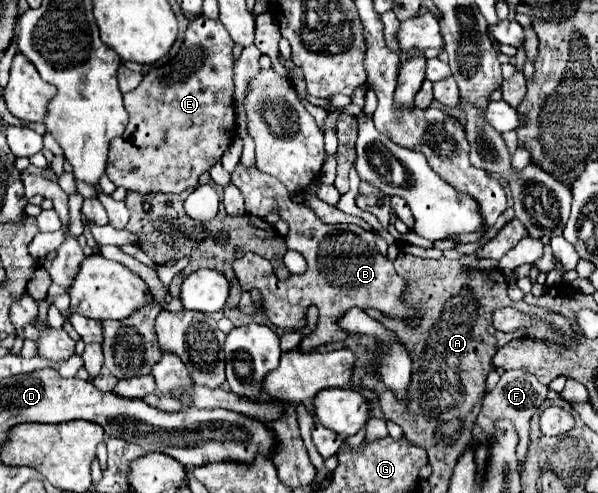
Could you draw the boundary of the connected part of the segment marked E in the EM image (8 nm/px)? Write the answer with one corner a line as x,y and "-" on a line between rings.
205,16
189,20
183,44
175,58
163,66
151,66
141,84
123,94
125,110
129,112
129,124
119,138
111,140
107,176
115,186
139,192
143,196
163,192
179,194
187,188
195,188
203,172
209,172
223,156
223,152
237,136
235,108
233,108
233,40
225,32
223,24

